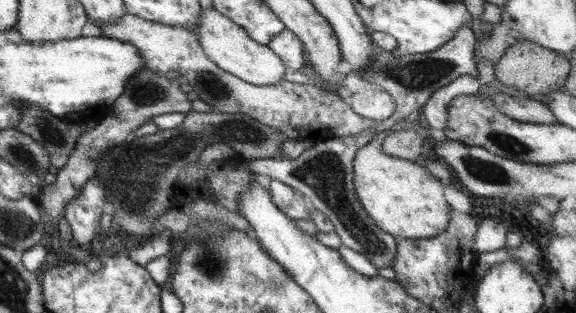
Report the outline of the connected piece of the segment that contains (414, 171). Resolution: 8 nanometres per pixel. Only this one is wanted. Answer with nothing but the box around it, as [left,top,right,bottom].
[353,132,450,240]

